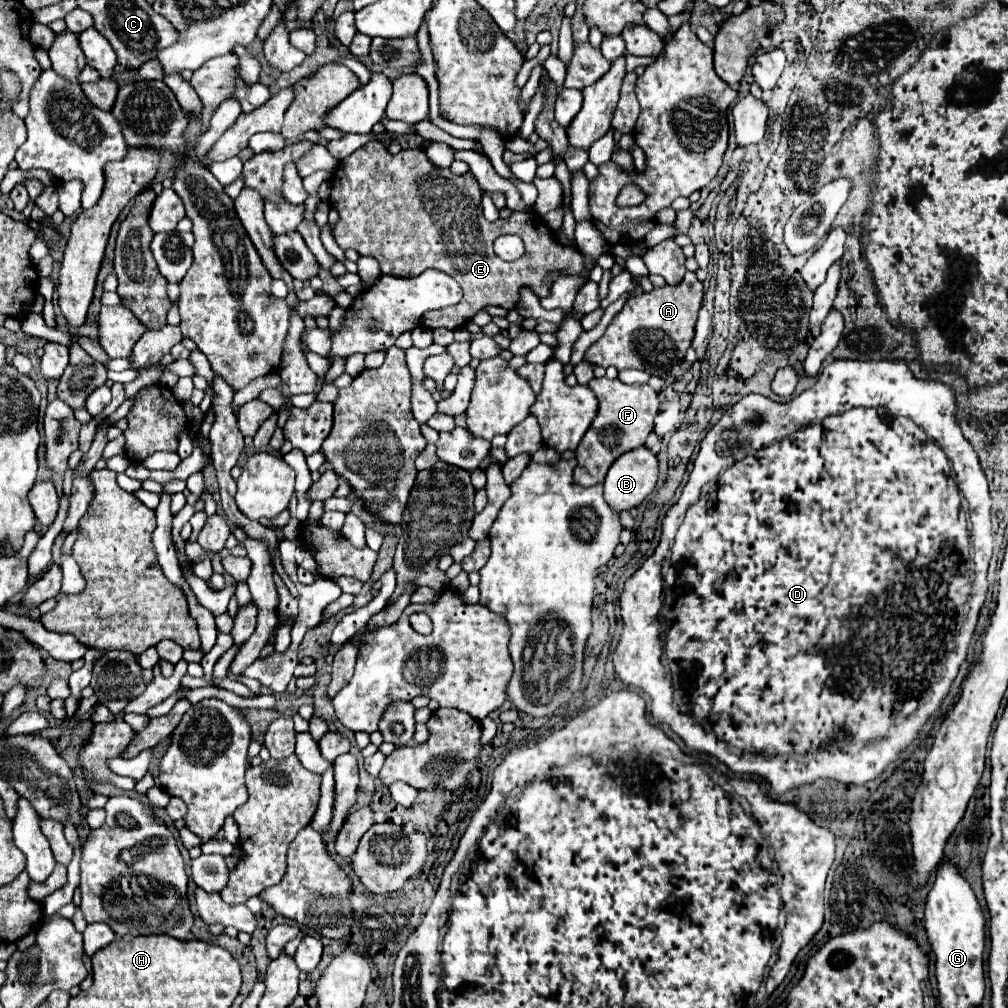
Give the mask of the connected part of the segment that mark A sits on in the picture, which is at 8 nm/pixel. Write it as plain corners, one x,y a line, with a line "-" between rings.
687,272
679,286
663,286
655,288
649,294
633,296
625,302
623,310
613,318
607,332
599,342
595,342
585,360
591,364
599,364
603,368
615,366
647,370
651,376
661,376
671,370
673,364
683,362
695,334
697,312
703,302
703,284
695,276
695,272

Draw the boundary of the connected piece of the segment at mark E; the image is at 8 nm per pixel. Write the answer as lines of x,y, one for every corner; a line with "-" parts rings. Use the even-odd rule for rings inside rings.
371,140
371,142
367,142
365,146
361,146
359,150
355,150
351,156
347,156
345,160
339,162
339,168
337,168
335,174
333,174
331,186
333,186
333,192
331,192
331,198
329,198
329,200
331,200
331,206
335,206
337,212
339,212
339,222
333,226
333,238
335,238
335,242
339,244
339,248
343,248
343,250
353,248
353,250
357,250
361,256
373,256
373,258
381,264
381,272
383,272
383,274
389,274
400,278
419,276
419,274
421,274
423,270
427,270
427,268
435,268
435,270
441,270
441,272
445,272
445,274
455,274
456,281
463,286
463,292
465,292
463,302
459,302
457,306
443,308
443,310
427,312
427,314
421,318
421,324
423,324
425,328
429,328
429,330
435,330
435,328
441,328
441,326
447,326
447,328
451,328
451,330
461,328
461,326
467,324
477,312
481,312
481,310
487,308
487,306
501,306
501,308
513,310
513,308
519,304
519,300
521,300
521,296
519,296
519,290
521,290
521,288
531,288
533,294
535,294
537,298
545,298
545,296
551,294
551,286
553,286
553,282
557,280
557,276
563,276
563,274
565,274
565,276
583,274
585,280
587,280
587,274
585,274
585,258
583,258
583,254
581,254
577,248
563,246
563,244
553,236
553,230
551,230
547,224
543,224
543,218
541,218
541,216
537,216
535,212
513,212
513,214
511,214
509,218
505,218
505,220
489,222
489,220
483,216
483,208
481,208
483,190
481,190
479,182
475,180
475,176
473,176
471,172
453,174
451,168
437,168
437,166
427,158
425,150
421,150
421,148
401,150
399,154
393,156
393,154
389,154
389,152
385,150
385,146
383,146
381,142
373,142
373,140
-
503,234
517,234
517,236
525,242
525,254
523,254
519,260
515,260
515,262
505,262
505,260
501,260
501,258
493,252
493,242
495,242
495,238
497,238
497,236
503,236

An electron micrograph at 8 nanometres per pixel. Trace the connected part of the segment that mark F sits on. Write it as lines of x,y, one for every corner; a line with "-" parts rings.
593,378
589,382
589,388
595,392
599,400
599,412
589,426
589,432
585,432
585,440
577,446
577,468
575,468
575,482
581,486
595,486
601,484
609,466
625,452
635,450
645,444
649,432
653,430
653,418
659,412
661,396
655,392
649,384
623,384
619,378
609,380

